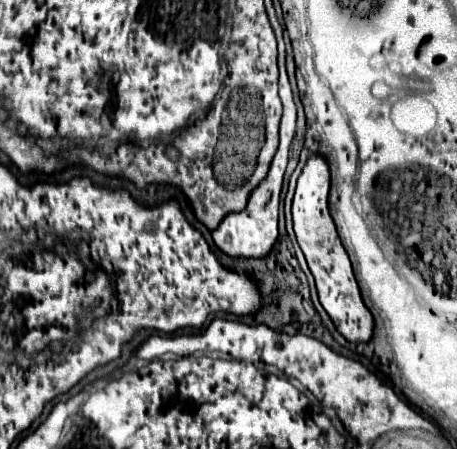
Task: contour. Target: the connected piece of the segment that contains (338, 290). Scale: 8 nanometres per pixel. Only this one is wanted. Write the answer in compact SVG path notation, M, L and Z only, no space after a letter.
M312 153L298 177L298 187L292 205L294 233L298 245L308 261L308 267L316 279L316 289L322 307L334 321L338 333L350 343L368 343L374 335L374 317L362 301L360 287L352 273L352 265L346 249L336 233L336 225L328 211L328 191L330 191L330 169L320 153Z

